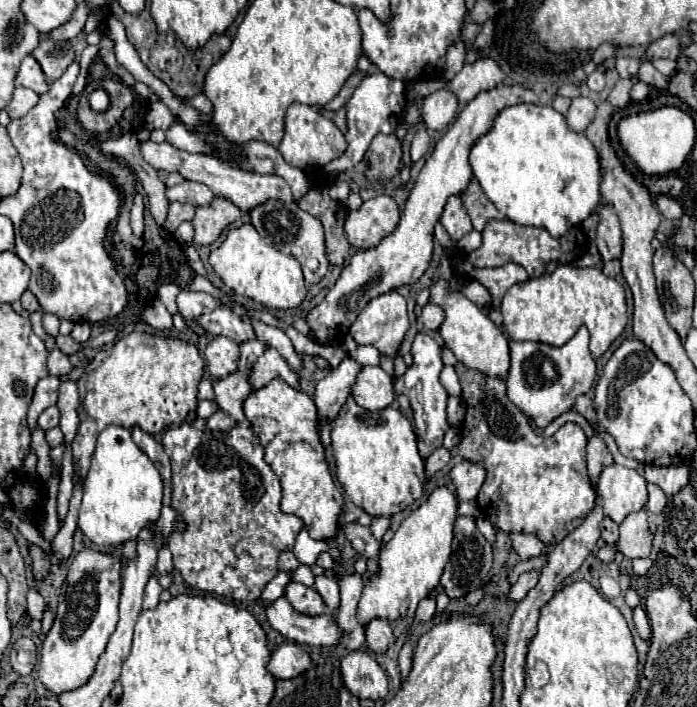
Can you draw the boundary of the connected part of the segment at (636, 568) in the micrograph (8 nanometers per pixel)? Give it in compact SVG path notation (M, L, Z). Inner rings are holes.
M650 557L638 558L632 561L632 570L634 575L642 576L645 575L651 568L653 561Z

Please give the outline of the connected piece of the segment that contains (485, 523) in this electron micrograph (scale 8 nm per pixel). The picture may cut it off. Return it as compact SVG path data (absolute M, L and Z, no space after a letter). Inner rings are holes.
M479 517L476 519L476 526L481 534L490 542L491 544L494 543L496 530L493 524L485 517Z

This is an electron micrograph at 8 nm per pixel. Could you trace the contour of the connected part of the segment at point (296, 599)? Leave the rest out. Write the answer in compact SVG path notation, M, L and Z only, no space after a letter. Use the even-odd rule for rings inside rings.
M288 582L284 596L302 614L316 616L316 614L324 612L324 602L314 588L308 588L308 586L298 584L298 582Z

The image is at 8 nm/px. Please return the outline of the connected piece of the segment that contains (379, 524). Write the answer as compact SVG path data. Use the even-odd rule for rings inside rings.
M388 516L388 518L374 518L374 520L372 520L372 526L370 526L370 528L372 528L372 534L376 536L376 540L382 540L384 532L386 532L388 526L390 526L390 520L392 520L390 516Z

